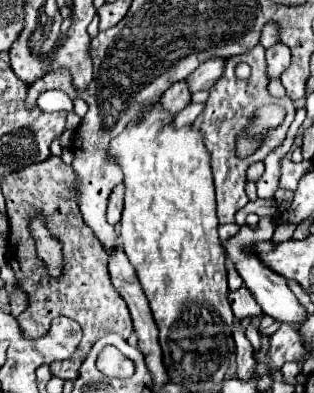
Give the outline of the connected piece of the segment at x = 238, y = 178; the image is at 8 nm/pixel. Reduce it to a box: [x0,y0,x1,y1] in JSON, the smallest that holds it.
[193,44,295,224]

